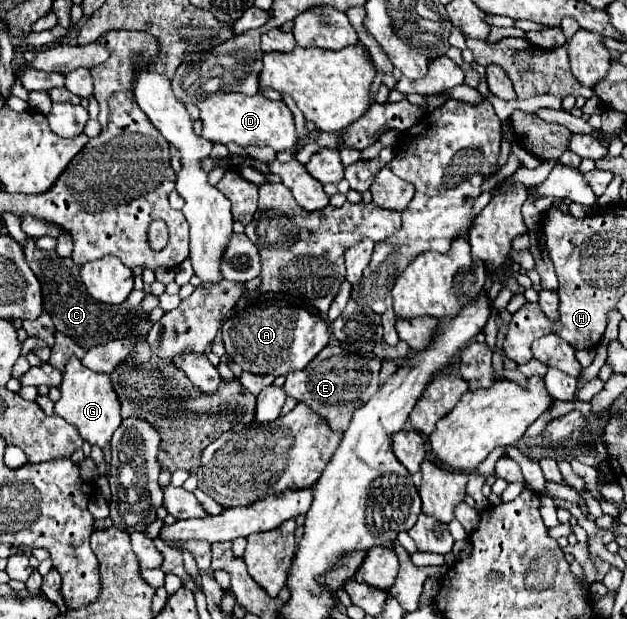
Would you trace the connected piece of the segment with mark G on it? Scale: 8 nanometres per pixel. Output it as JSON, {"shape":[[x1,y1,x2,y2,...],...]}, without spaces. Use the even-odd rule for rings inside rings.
{"shape":[[70,357,64,371,62,385,60,385,60,393,62,397,56,403,56,415,60,415,70,425,74,425,84,441,88,441,90,445,98,445,104,451,104,455,110,457,112,433,122,423,120,401,110,383,110,375,92,373,90,369,84,369,84,365,80,365,80,359]]}

